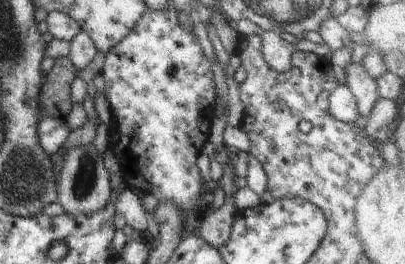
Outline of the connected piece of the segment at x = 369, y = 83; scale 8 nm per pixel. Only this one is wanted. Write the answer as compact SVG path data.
M350 61L344 71L345 84L356 98L359 116L369 116L379 98L376 80L365 72L361 62L353 63Z

